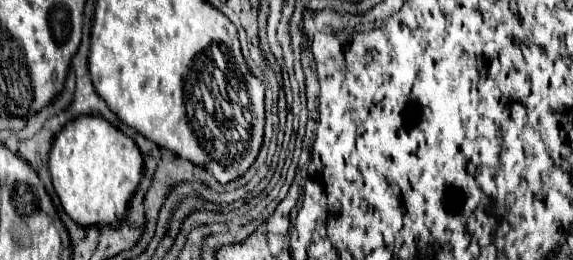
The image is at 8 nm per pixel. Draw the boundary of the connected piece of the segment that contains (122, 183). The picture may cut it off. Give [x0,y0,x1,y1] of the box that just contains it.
[48,116,144,228]

